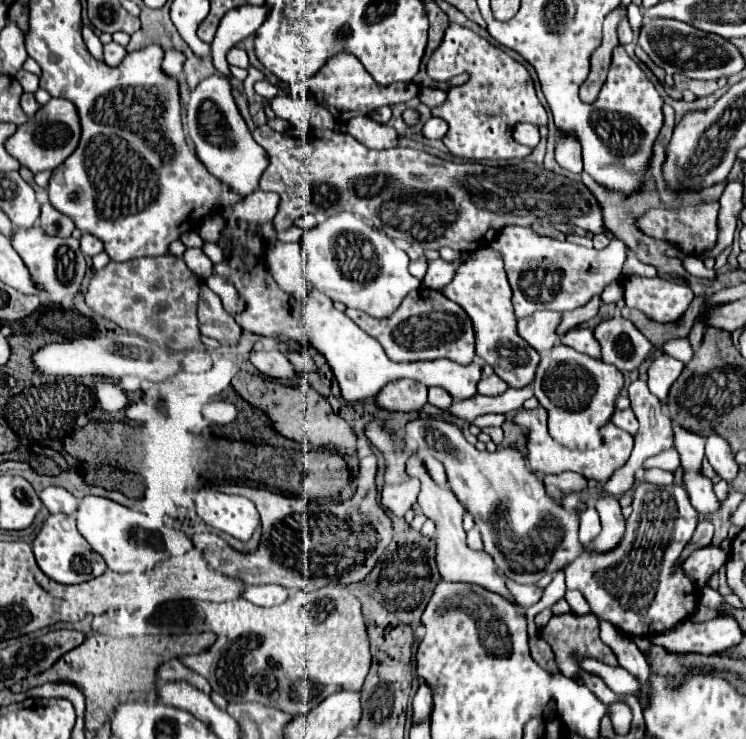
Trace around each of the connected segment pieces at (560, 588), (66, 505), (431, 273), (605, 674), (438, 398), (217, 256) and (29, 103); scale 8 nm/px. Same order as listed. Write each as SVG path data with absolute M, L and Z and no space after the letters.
M563 570L557 572L557 574L553 577L553 581L545 587L545 595L541 597L541 601L537 603L537 605L533 605L533 607L529 607L527 609L527 625L529 625L529 637L533 637L535 635L535 615L539 613L539 611L543 611L545 607L553 607L563 595L565 595L565 591L567 591L567 587L565 587L565 573Z
M47 487L39 493L41 503L49 509L49 513L75 513L77 497L73 497L63 487Z
M463 253L459 259L455 261L443 261L441 257L435 259L435 261L427 261L427 273L425 273L425 283L431 287L431 289L439 289L439 287L445 287L453 277L455 277L455 271L457 267L469 259L471 253Z
M585 657L585 659L579 661L579 667L585 673L601 677L603 683L613 693L617 693L617 695L635 695L635 697L641 697L641 683L639 683L639 679L635 675L631 675L627 669L623 669L621 665L611 667L611 665L601 663L599 659Z
M441 387L429 389L429 403L435 407L449 407L453 403L453 397L447 391L441 391Z
M205 243L203 251L207 257L213 257L213 263L223 263L223 249L217 243Z
M23 93L23 97L21 97L21 107L23 107L23 111L27 113L27 117L33 117L33 115L41 109L41 105L37 103L37 99L35 99L33 93Z

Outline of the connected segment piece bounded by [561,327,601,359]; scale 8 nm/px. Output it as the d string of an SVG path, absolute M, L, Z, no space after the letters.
M577 327L577 329L571 329L569 333L565 333L561 337L561 343L579 351L579 353L587 353L587 355L593 355L595 359L601 359L601 353L599 353L599 345L591 333L591 329L587 327Z

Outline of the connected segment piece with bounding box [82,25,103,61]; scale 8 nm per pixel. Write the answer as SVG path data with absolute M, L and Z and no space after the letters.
M83 25L82 37L85 39L85 43L87 43L87 49L89 49L89 53L91 53L93 57L97 57L97 59L101 59L101 61L103 61L103 53L101 53L101 47L103 47L103 43L101 43L101 41L99 41L99 37L97 37L97 35L91 31L91 27Z

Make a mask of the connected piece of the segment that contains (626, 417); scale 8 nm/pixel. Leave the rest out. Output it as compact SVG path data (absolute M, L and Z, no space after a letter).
M631 409L615 411L615 413L611 415L611 423L615 423L615 425L617 425L619 429L623 429L623 431L629 431L631 435L637 433L637 419L635 419L635 415L633 415Z

